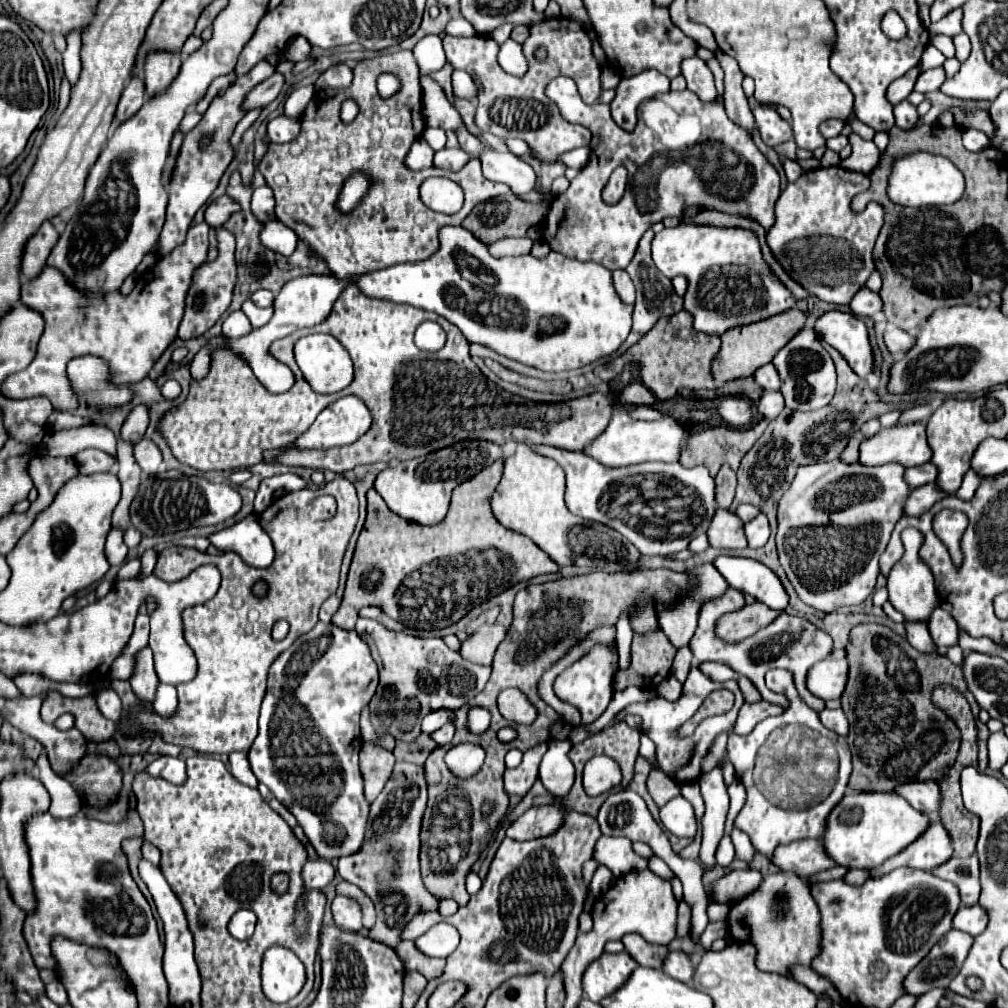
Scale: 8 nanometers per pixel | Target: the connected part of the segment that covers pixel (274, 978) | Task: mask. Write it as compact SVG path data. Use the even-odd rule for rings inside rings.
M273 946L266 950L262 962L262 990L268 1000L276 1004L288 1002L302 990L304 982L306 972L294 952L282 946Z

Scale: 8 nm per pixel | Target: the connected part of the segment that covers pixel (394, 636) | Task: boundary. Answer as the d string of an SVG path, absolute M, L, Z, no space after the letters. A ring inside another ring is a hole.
M364 622L362 638L370 644L372 656L378 662L378 670L380 670L380 684L376 694L370 700L370 708L362 710L364 742L374 742L386 750L394 750L394 738L414 742L422 734L420 724L426 714L438 708L452 708L450 702L456 702L456 708L468 704L472 696L476 696L486 686L490 678L488 666L492 664L494 652L500 640L504 640L504 636L506 636L506 626L500 626L500 624L482 626L462 643L460 650L462 656L460 656L452 652L442 642L442 638L418 638L404 632L392 632L382 624L376 630L376 626L366 626ZM372 726L376 728L376 732L390 732L394 738L390 734L378 736Z

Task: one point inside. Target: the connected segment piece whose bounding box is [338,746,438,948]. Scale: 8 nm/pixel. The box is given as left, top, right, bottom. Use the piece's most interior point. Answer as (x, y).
(387, 869)

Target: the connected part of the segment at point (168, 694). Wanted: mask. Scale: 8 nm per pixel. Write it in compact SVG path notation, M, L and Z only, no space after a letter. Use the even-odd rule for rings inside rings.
M160 684L154 704L152 704L152 710L158 712L158 716L162 716L162 718L170 718L170 716L174 716L176 708L178 708L176 688L170 684Z

